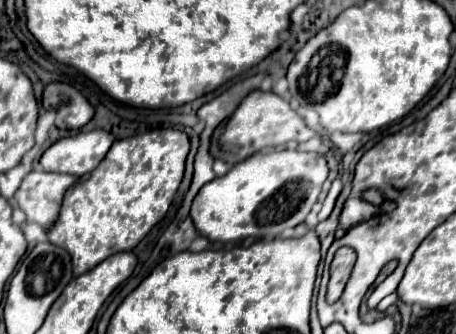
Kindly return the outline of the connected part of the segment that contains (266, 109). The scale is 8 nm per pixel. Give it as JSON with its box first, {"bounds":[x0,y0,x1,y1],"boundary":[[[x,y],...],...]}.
{"bounds":[210,89,316,165],"boundary":[[[254,89],[240,101],[236,111],[214,129],[212,141],[210,141],[210,153],[214,159],[222,159],[230,165],[236,165],[236,163],[244,161],[246,157],[258,153],[260,149],[276,147],[276,145],[282,145],[288,141],[302,143],[302,141],[312,139],[314,135],[316,135],[316,131],[312,131],[304,123],[304,119],[290,107],[290,103],[286,99],[282,99],[274,91]]]}

